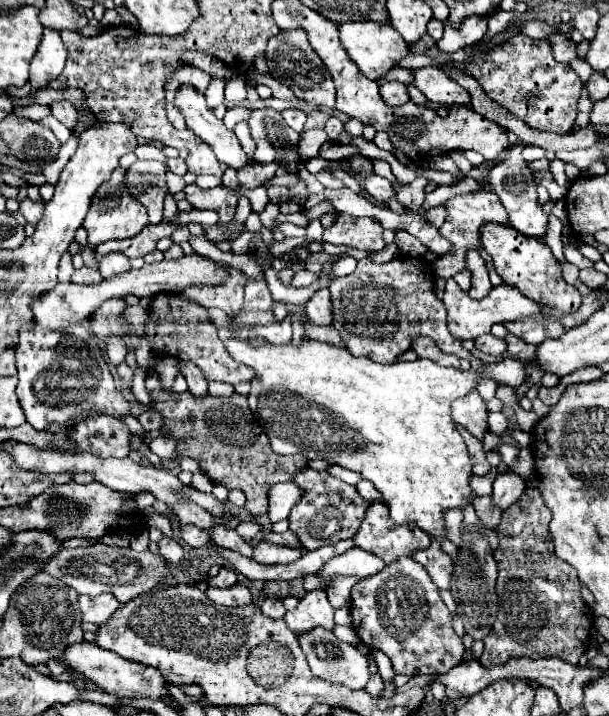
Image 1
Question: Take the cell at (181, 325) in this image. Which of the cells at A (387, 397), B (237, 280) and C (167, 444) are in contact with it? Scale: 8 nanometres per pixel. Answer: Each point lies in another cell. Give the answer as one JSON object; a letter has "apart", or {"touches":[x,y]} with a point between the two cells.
{"A":{"touches":[239,362]},"B":{"touches":[194,300]},"C":"apart"}

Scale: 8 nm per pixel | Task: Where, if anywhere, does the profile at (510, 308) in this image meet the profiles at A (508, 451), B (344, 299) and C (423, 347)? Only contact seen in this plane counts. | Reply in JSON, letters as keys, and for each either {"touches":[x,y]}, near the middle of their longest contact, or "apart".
{"A":"apart","B":{"touches":[447,328]},"C":"apart"}

